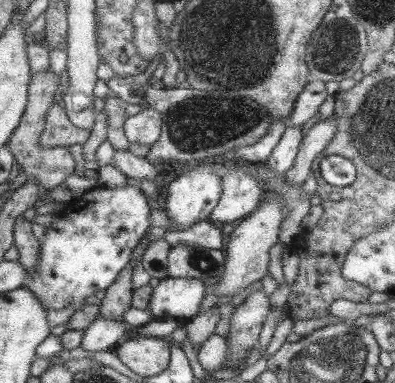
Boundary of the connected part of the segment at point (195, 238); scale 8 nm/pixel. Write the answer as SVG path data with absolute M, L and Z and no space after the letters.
M204 221L187 231L167 231L163 239L170 247L179 245L201 245L208 249L220 249L222 245L221 227L214 222Z

